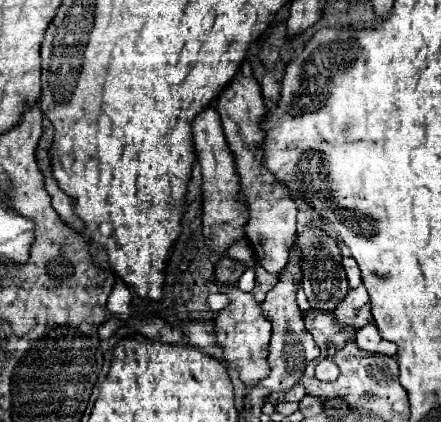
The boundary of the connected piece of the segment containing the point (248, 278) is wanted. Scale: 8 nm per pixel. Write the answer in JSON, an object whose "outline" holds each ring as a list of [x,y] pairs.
{"outline":[[[250,266],[244,274],[242,274],[242,278],[238,280],[238,286],[240,286],[240,290],[244,290],[244,292],[250,292],[252,288],[254,288],[254,278],[256,278],[256,272],[254,272],[254,266]]]}

